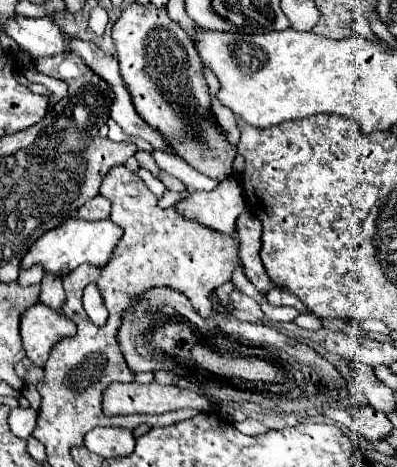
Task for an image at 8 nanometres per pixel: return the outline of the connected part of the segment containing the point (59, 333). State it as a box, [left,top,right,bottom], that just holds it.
[20,305,76,367]

